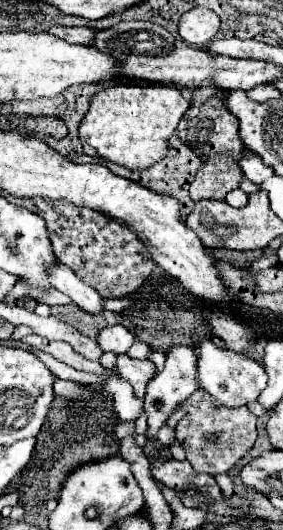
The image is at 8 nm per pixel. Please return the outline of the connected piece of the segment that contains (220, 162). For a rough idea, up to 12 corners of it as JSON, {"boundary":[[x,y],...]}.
{"boundary":[[212,95],[188,121],[208,155],[190,197],[224,199],[244,173],[238,119]]}

